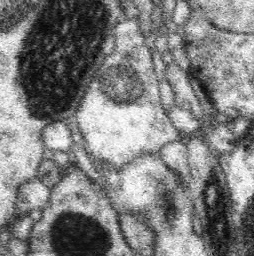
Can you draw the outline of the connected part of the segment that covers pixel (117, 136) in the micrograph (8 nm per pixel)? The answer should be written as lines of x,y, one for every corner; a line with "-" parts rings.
125,17
121,23
115,25
113,34
115,34
115,49
111,55
103,59
103,65
99,67
99,73
91,83
91,91
87,91
75,117
77,126
83,134
83,146
94,163
123,168
140,156
160,153
162,147
169,143
173,144
173,141
184,139
184,136
174,127
163,108
160,85
151,60
152,50
145,45
145,37
141,33
138,17
133,19

